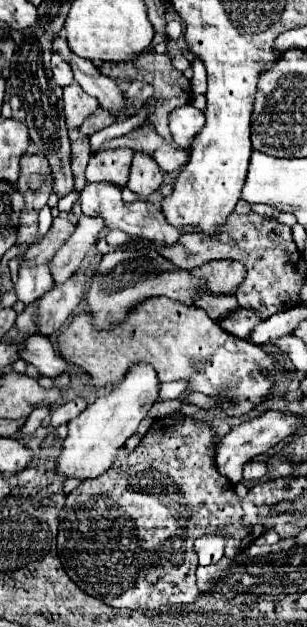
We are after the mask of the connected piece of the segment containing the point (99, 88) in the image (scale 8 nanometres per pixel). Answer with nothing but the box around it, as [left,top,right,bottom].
[53,35,125,109]

